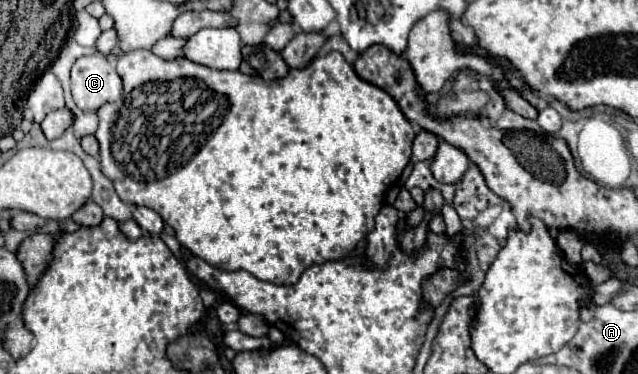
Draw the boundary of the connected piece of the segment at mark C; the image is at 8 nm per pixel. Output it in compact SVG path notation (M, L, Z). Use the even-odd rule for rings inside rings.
M102 54L82 56L72 66L72 96L80 110L98 110L122 94L122 78L116 66Z

